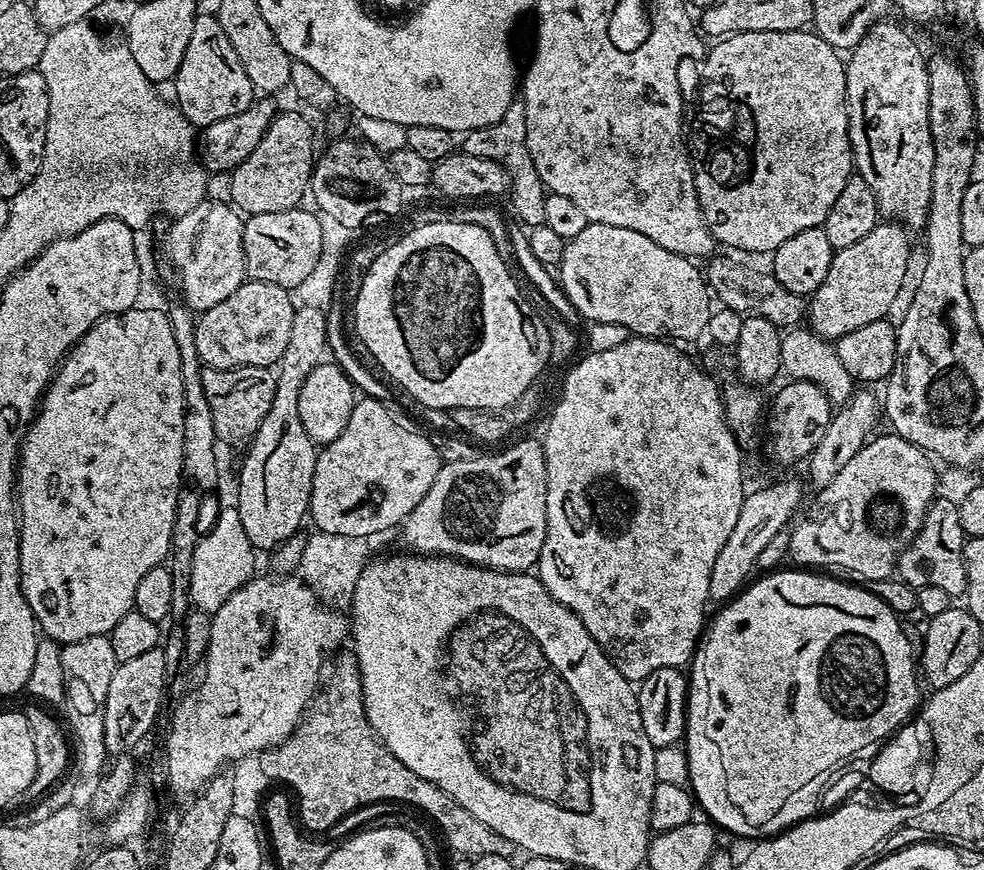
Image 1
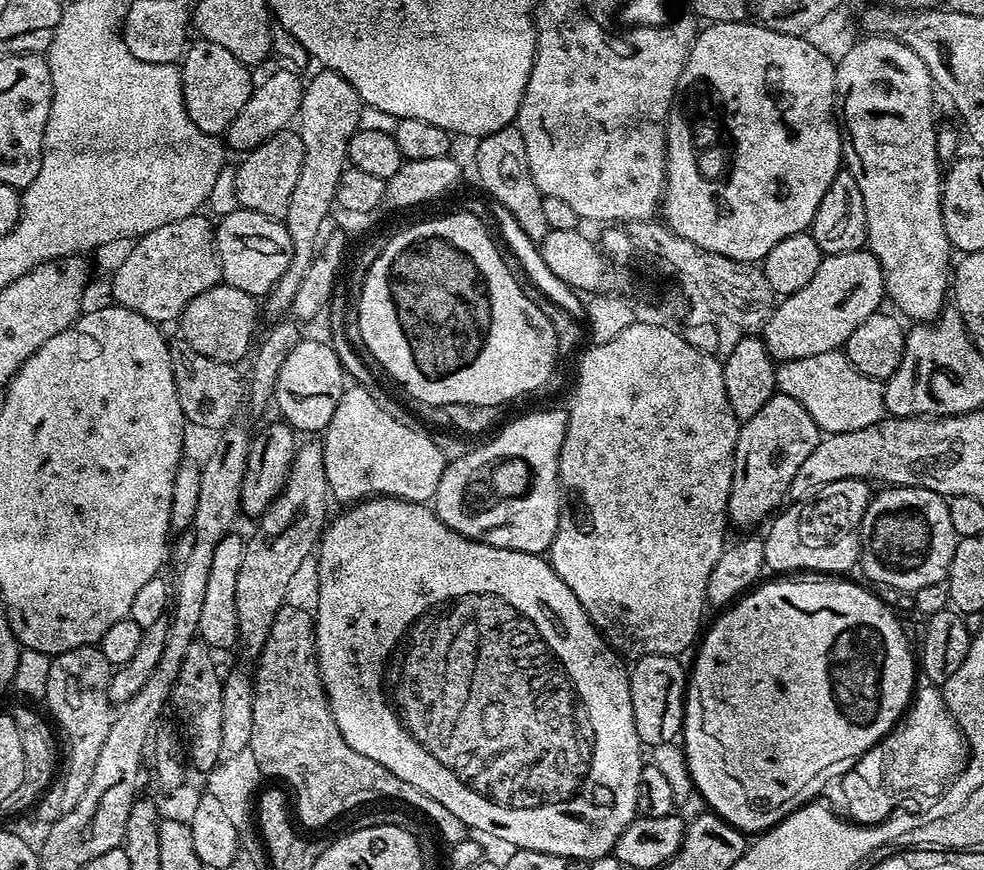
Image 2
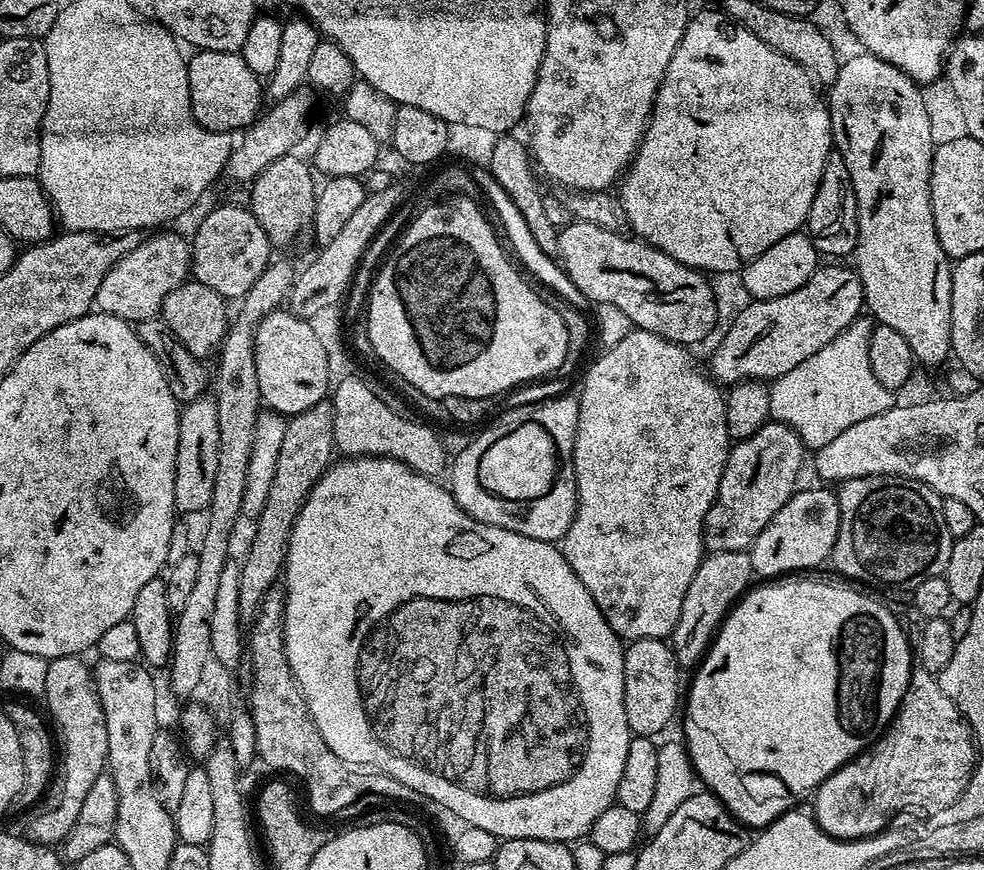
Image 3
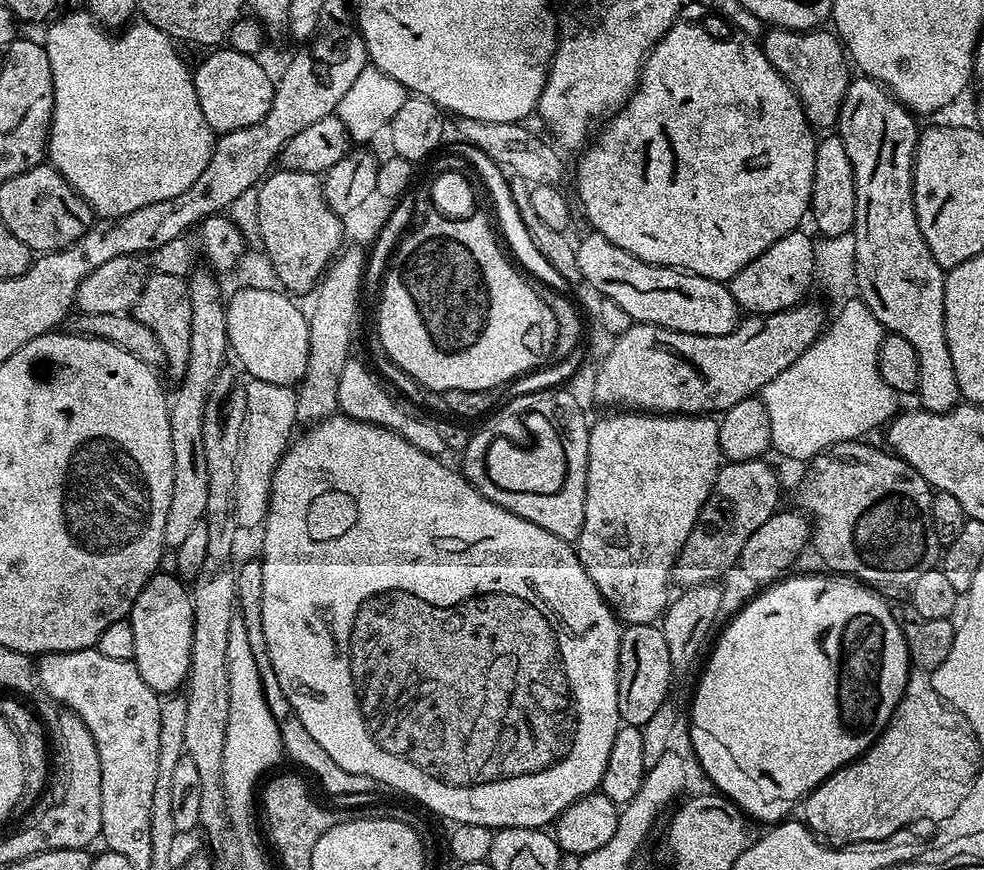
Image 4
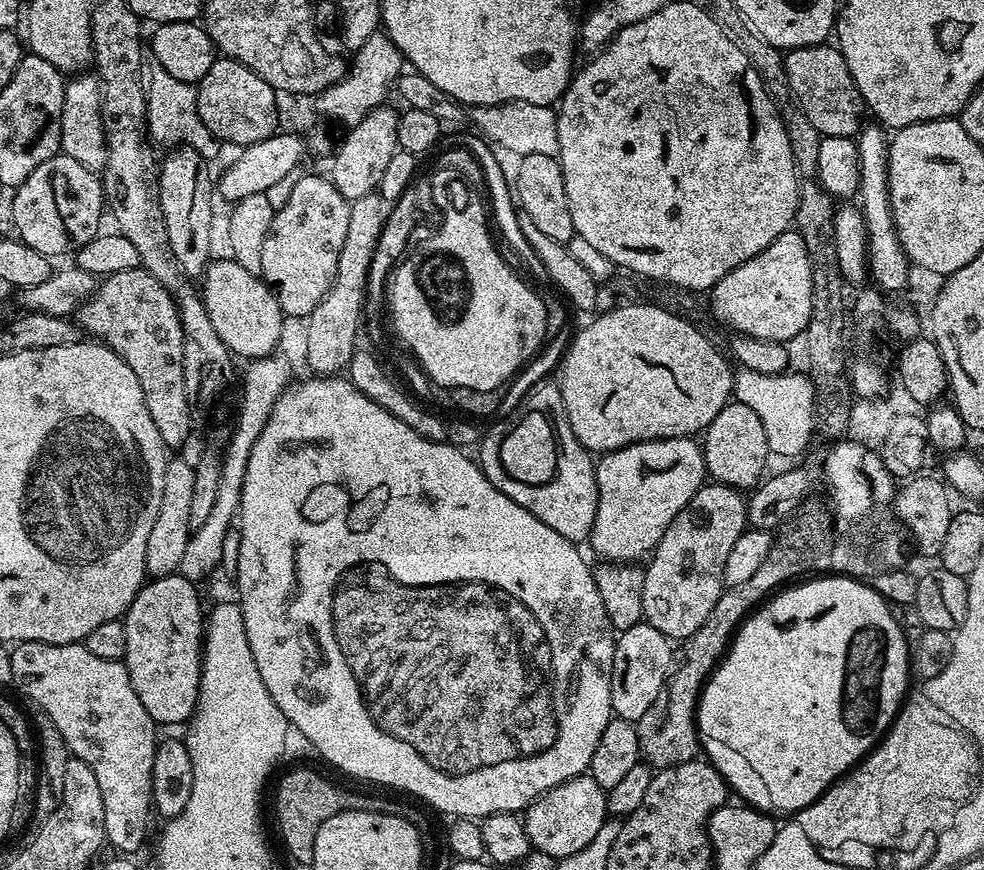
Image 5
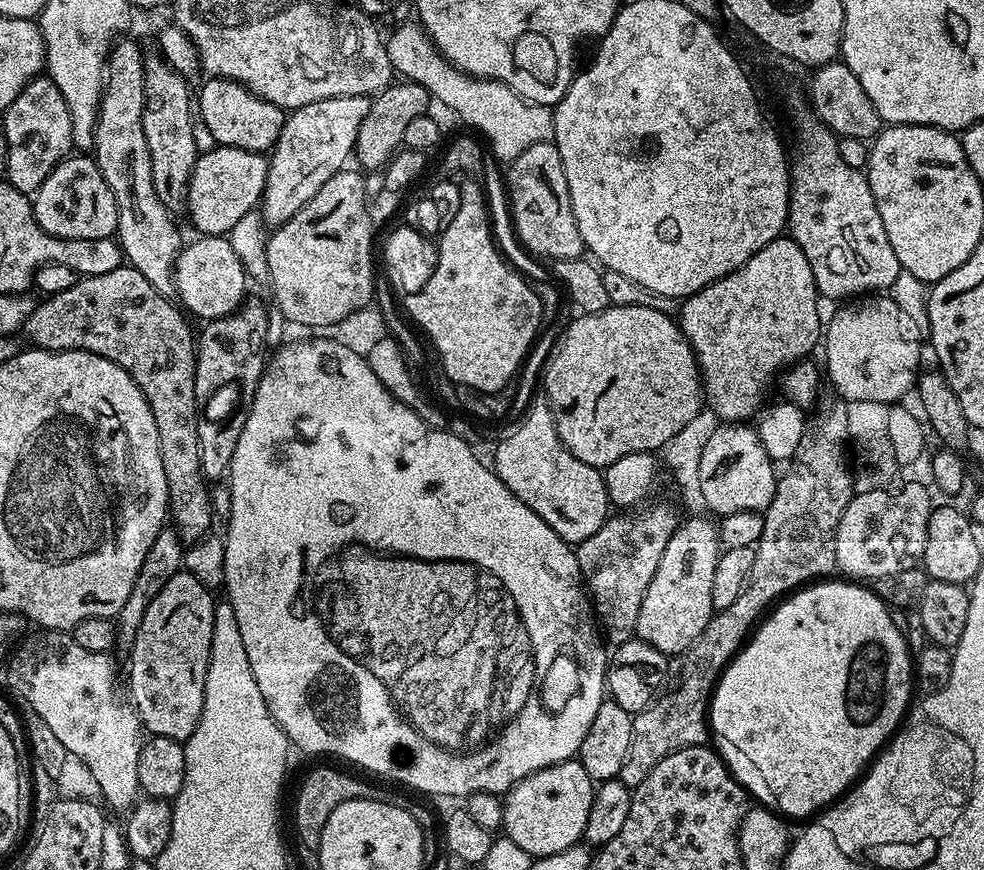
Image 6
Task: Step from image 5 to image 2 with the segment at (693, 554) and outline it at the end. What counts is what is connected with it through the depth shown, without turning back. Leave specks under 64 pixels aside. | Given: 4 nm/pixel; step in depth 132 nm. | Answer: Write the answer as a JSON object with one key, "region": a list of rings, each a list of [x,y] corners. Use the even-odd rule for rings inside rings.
{"region":[[[783,394],[772,395],[754,418],[740,424],[732,455],[728,520],[744,528],[759,520],[767,521],[785,503],[794,474],[798,474],[802,462],[806,462],[821,438],[820,427],[800,402]]]}

